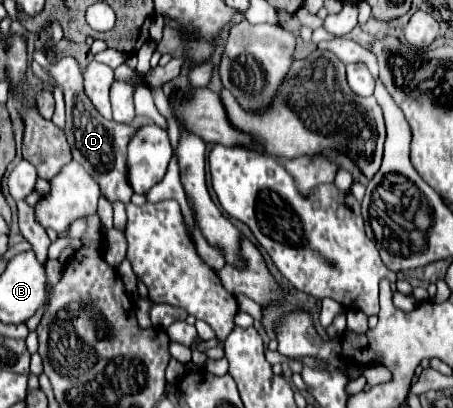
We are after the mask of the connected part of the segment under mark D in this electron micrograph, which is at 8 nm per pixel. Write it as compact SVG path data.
M64 57L60 61L44 61L42 63L48 73L58 81L58 85L64 91L64 101L66 101L66 139L72 149L74 161L78 161L100 185L100 195L106 197L110 203L124 201L130 203L132 197L132 187L126 177L126 145L130 137L134 135L134 127L122 125L116 121L106 121L90 103L82 89L82 69L78 67L78 61L72 57Z

